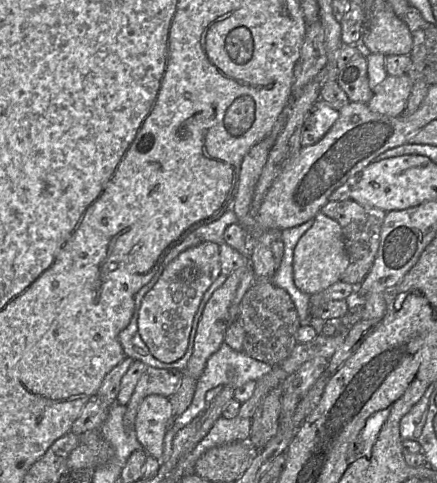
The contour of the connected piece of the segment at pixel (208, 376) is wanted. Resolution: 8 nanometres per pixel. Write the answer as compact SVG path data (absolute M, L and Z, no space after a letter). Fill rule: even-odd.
M223 343L219 350L208 359L202 375L196 381L196 389L191 404L180 416L173 419L172 424L166 431L161 460L170 458L175 434L205 411L208 406L205 395L209 390L219 385L230 385L233 388L237 388L248 381L258 381L271 370L271 365L247 355L244 351L236 351Z

